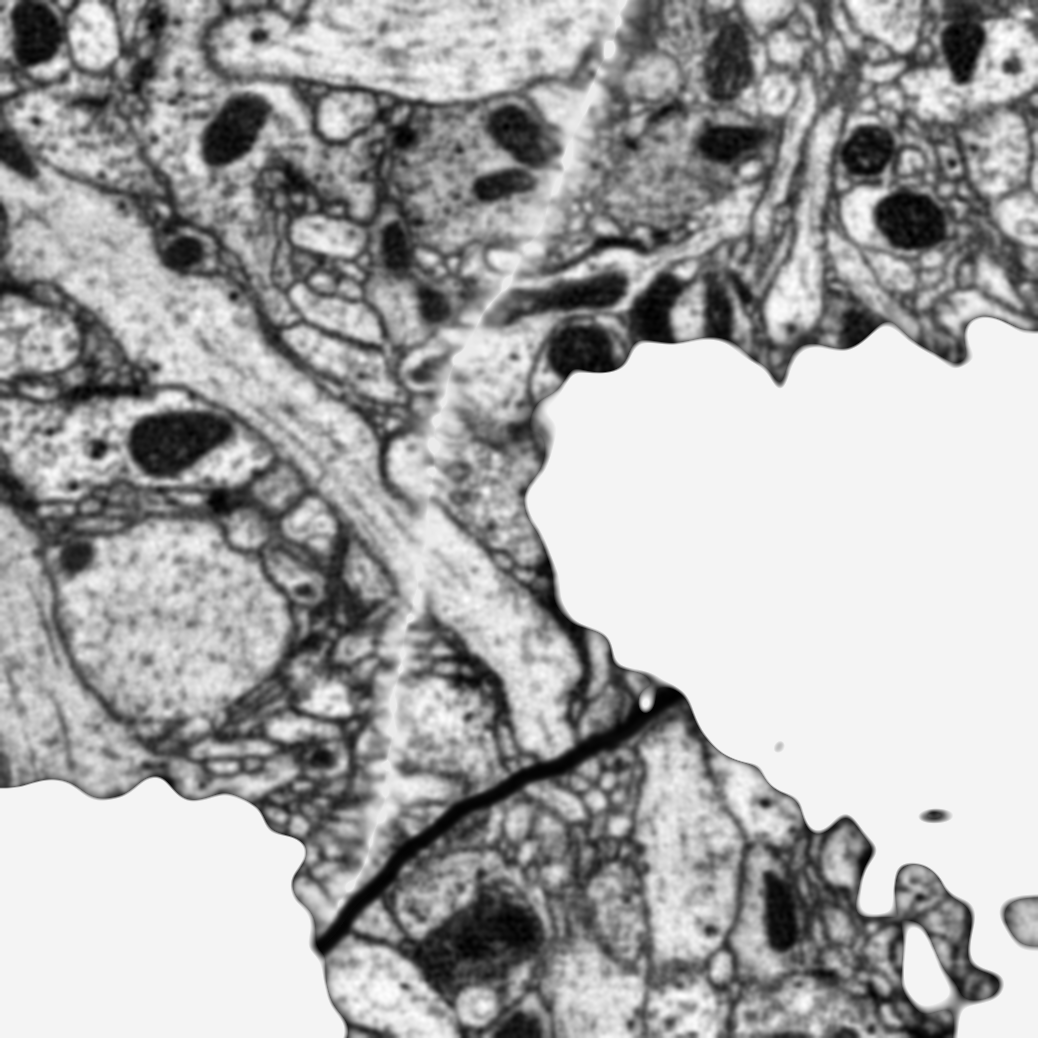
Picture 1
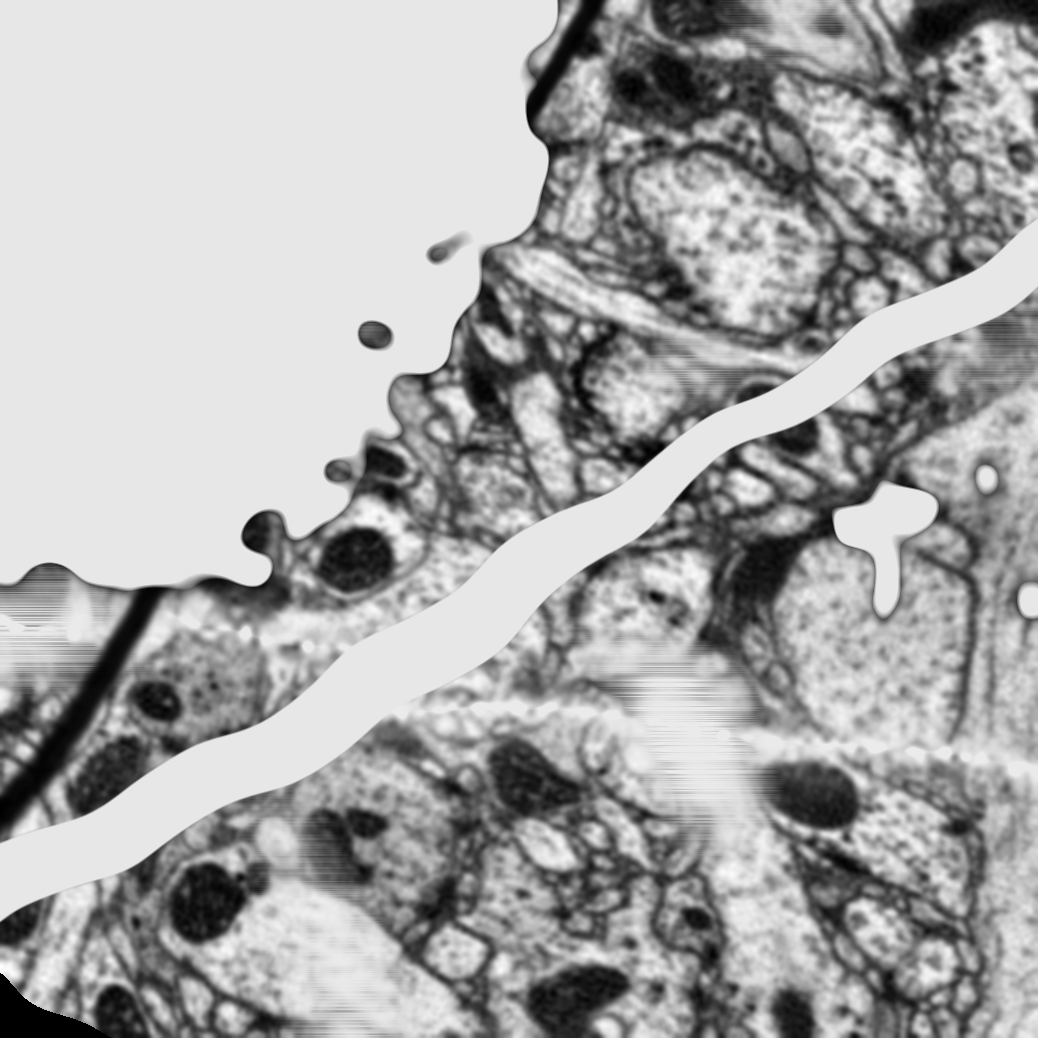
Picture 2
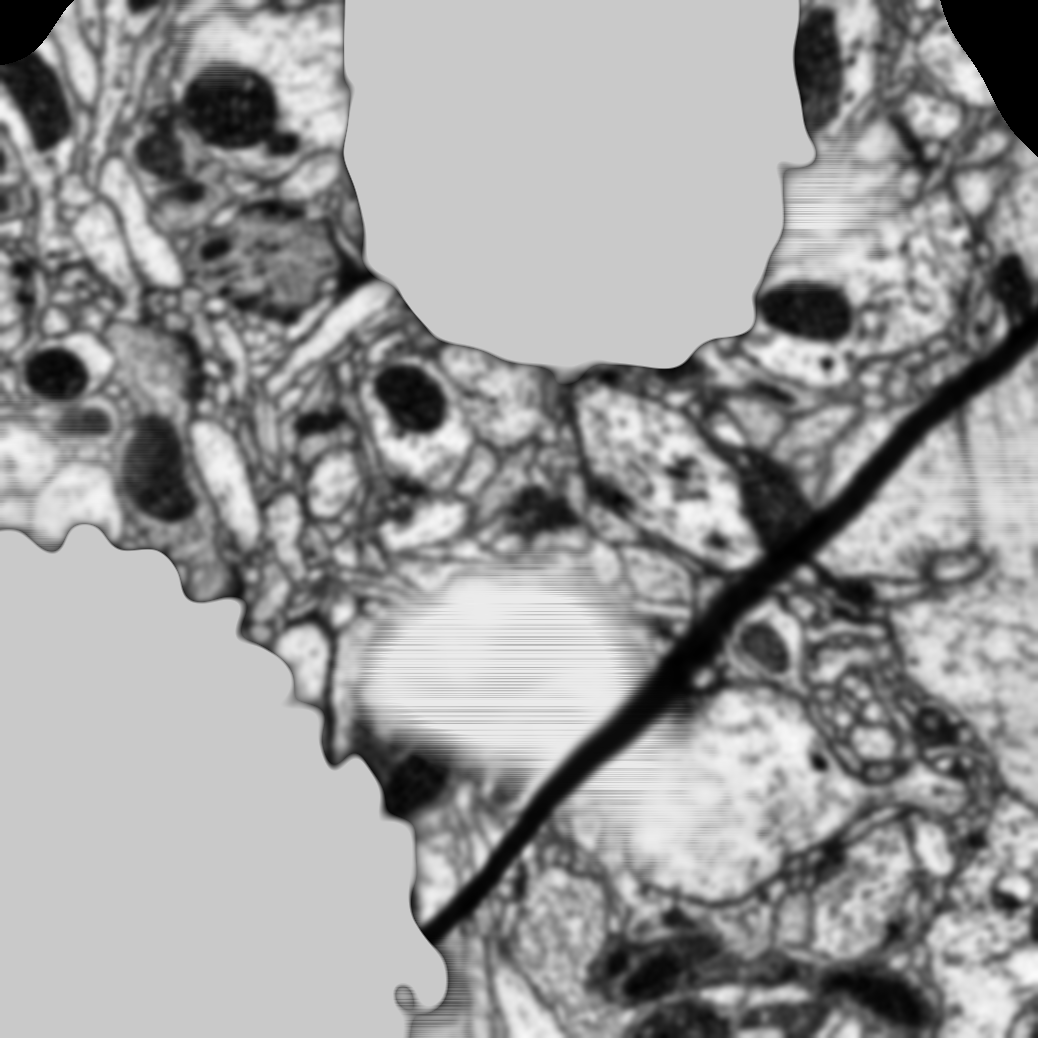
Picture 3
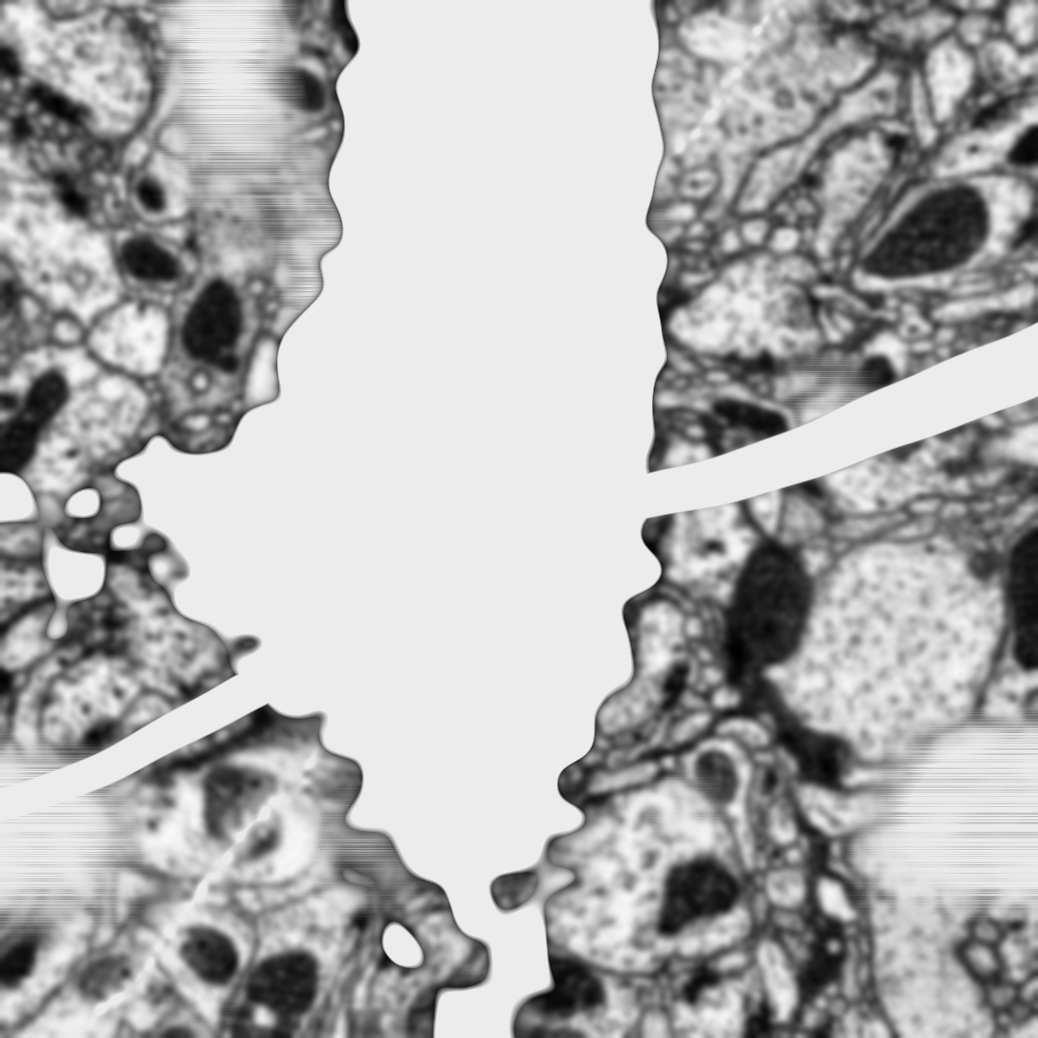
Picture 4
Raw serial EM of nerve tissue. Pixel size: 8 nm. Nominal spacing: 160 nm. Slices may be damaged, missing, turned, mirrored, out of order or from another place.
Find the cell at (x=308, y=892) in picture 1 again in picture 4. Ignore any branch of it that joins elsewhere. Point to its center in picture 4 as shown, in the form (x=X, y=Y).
(x=788, y=888)

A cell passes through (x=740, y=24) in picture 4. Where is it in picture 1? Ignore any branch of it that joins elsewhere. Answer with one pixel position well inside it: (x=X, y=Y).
(x=340, y=115)

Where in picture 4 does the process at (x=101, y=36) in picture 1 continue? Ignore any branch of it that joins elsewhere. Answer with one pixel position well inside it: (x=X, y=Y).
(x=949, y=71)

